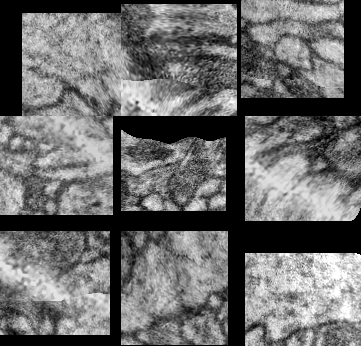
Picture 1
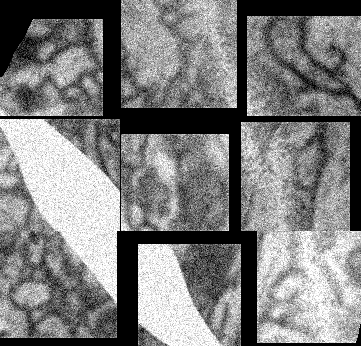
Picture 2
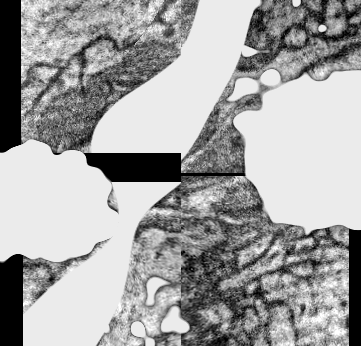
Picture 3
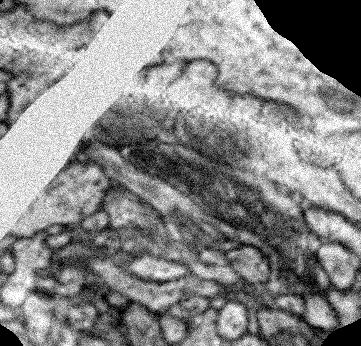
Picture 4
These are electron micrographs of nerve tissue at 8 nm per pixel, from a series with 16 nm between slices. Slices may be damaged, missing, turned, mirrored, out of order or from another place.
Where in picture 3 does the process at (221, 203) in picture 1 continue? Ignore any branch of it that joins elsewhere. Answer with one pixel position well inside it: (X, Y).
(353, 2)

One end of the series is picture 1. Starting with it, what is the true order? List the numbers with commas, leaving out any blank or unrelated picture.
1, 2, 3, 4

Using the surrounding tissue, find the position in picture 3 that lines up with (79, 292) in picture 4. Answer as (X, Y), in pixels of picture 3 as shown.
(233, 312)

